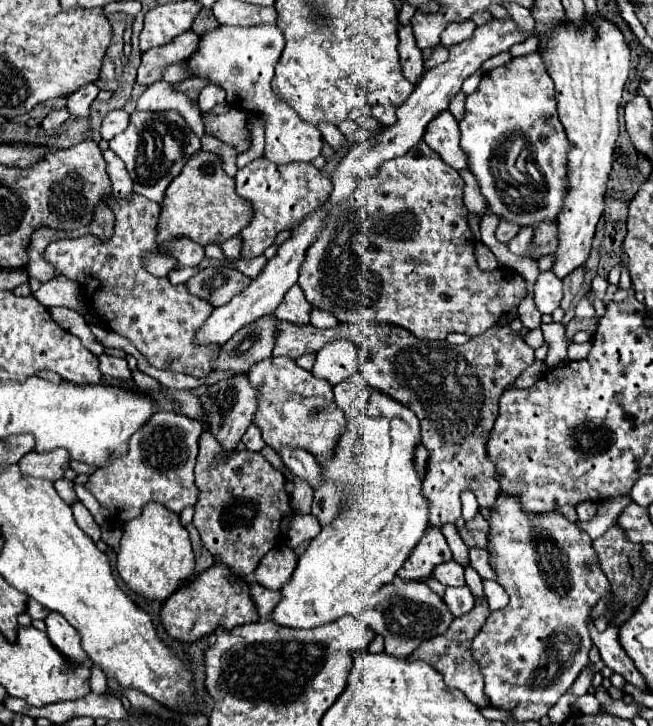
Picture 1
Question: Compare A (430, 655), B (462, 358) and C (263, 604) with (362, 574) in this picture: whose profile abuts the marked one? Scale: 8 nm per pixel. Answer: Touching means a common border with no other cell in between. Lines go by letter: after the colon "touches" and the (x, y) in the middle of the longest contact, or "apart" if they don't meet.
A: apart
B: touches (403, 406)
C: touches (276, 604)

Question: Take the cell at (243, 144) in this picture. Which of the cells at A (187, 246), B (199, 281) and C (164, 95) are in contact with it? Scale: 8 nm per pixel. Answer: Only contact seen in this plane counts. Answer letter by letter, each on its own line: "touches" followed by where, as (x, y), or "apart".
A: apart
B: apart
C: touches (203, 122)

